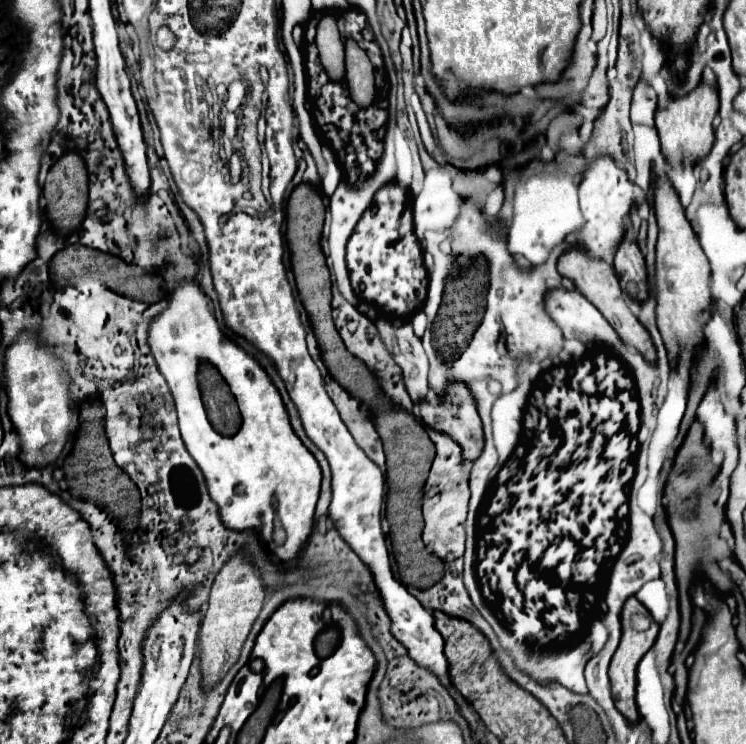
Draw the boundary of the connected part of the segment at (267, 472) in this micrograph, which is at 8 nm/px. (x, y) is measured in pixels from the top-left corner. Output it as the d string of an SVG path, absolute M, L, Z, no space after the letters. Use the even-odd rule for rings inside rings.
M181 280L165 300L165 310L149 324L147 344L175 398L181 438L205 474L209 494L219 506L223 524L233 530L255 528L267 542L267 548L275 556L281 554L277 556L279 560L289 562L297 556L311 534L321 486L321 468L293 432L285 404L263 366L241 346L223 336L201 284L197 280ZM201 363L209 363L207 365L218 370L216 373L220 373L239 402L241 428L233 436L219 434L207 420L198 381ZM237 484L245 486L245 494L235 494L233 488ZM275 522L281 522L287 532L285 546L275 546L273 542Z

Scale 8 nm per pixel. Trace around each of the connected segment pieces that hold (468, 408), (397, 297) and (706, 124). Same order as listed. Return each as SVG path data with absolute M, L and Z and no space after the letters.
M457 386L457 394L441 398L439 404L419 402L423 424L435 426L439 432L453 436L463 446L463 456L473 462L483 448L483 428L475 398L465 386Z
M389 182L375 194L373 206L365 210L347 242L347 268L355 294L371 304L381 306L385 312L391 312L395 316L409 316L423 306L429 278L423 262L423 250L413 228L413 198L409 190L405 190L397 182Z
M701 80L689 94L685 96L669 96L665 104L659 104L655 110L655 128L661 138L661 152L671 164L679 164L683 160L697 162L709 152L713 144L713 118L719 108L717 88Z

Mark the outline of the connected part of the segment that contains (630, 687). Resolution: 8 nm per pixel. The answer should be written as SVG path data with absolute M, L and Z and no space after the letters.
M629 596L629 600L623 606L623 612L621 612L621 642L609 664L609 678L611 678L611 686L613 686L615 706L629 722L637 722L637 718L639 718L637 704L635 704L635 684L637 684L635 670L637 670L641 656L655 642L657 632L659 632L659 624L653 620L649 610L635 596Z

